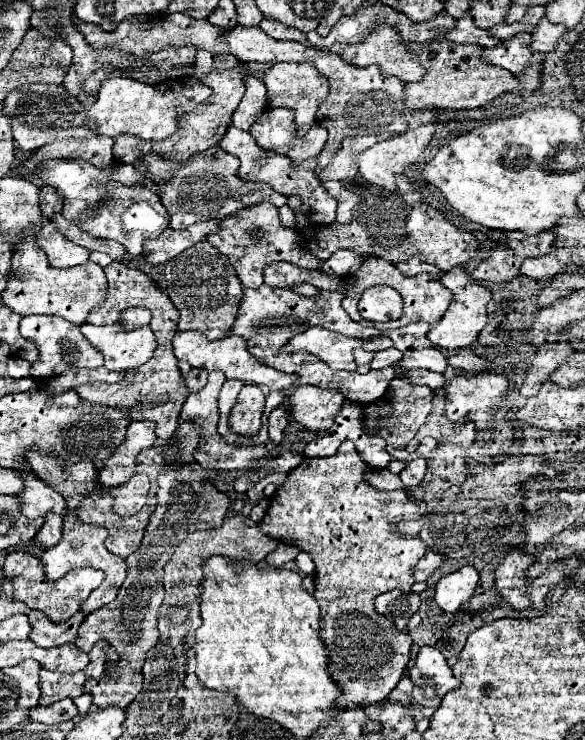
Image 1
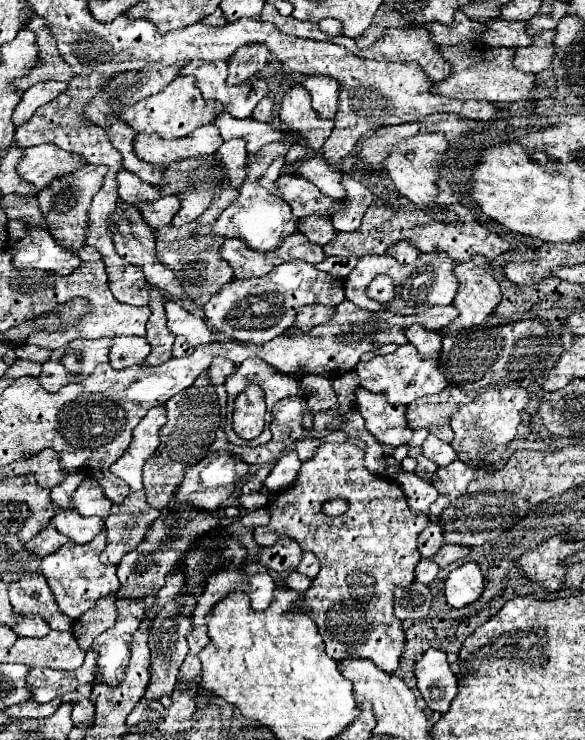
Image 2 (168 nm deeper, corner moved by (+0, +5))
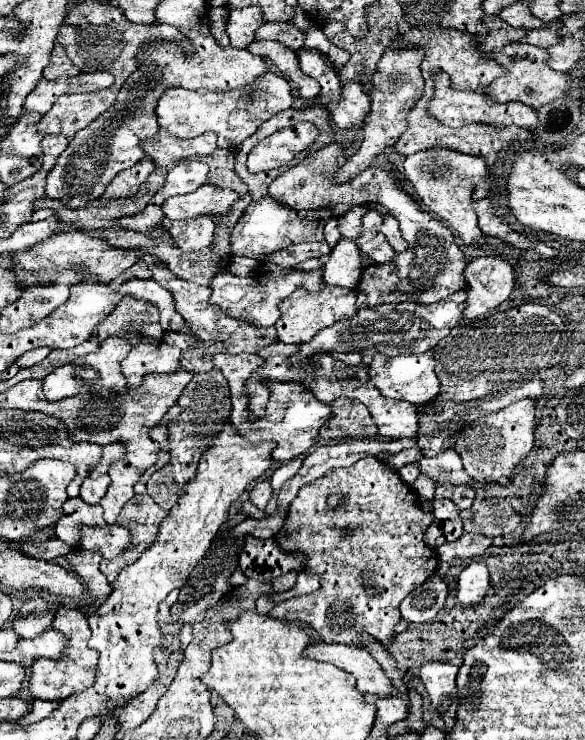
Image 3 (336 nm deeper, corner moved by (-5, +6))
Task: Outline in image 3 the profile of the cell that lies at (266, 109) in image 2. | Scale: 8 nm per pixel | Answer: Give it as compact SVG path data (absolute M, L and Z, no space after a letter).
M267 71L259 79L255 79L255 85L229 89L221 93L187 91L181 87L169 89L159 99L157 117L159 117L159 125L177 137L197 137L201 133L213 131L217 135L217 147L233 149L241 141L251 137L263 121L267 121L269 117L273 117L283 109L289 109L291 105L293 105L293 95L289 81L283 79L281 75Z

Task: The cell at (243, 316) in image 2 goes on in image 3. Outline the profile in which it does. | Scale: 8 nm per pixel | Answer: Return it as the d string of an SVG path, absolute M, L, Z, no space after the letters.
M217 271L213 281L209 283L213 295L213 303L217 303L219 307L225 307L225 311L229 311L229 315L241 315L241 319L249 319L249 323L257 323L257 327L271 327L275 325L275 321L279 319L281 311L277 307L277 303L281 299L285 299L287 295L291 295L297 287L309 287L313 291L317 291L317 287L323 285L323 277L321 271L291 271L289 275L283 277L275 277L269 273L253 273L249 277L235 277L229 271Z

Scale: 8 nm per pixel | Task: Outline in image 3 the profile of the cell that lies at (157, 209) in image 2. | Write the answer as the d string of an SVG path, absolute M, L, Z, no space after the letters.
M203 185L195 193L169 197L167 203L163 205L163 211L165 211L165 217L171 221L197 219L199 215L223 219L227 213L233 211L235 201L239 201L239 199L241 199L241 195L237 195L231 189Z

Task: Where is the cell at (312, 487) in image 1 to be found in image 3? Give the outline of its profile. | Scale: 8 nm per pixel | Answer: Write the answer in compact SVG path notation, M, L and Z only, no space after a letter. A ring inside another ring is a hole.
M371 455L359 459L351 467L333 469L321 479L307 483L293 499L285 517L285 525L275 539L283 551L305 555L303 571L321 577L321 587L309 595L277 603L269 615L281 621L305 621L321 635L325 643L357 645L357 631L367 631L379 643L389 647L389 639L395 635L393 627L401 619L399 603L411 593L411 589L417 589L439 567L437 553L425 543L425 531L429 523L433 523L433 515L421 509L413 489L399 479L395 469ZM331 495L341 495L343 503L329 507L327 499ZM345 531L351 531L351 537L345 537Z

